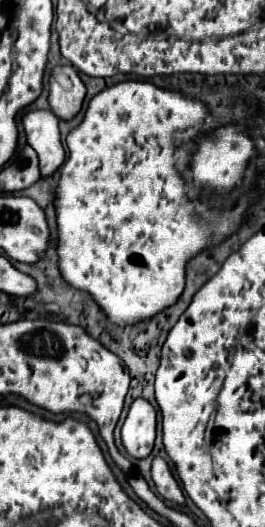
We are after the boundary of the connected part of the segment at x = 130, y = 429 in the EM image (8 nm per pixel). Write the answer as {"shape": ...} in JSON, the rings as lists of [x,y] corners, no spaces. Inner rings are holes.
{"shape":[[[137,398],[131,404],[127,420],[121,428],[121,442],[125,446],[125,452],[135,460],[147,458],[153,450],[155,428],[157,428],[155,408],[147,400]]]}

